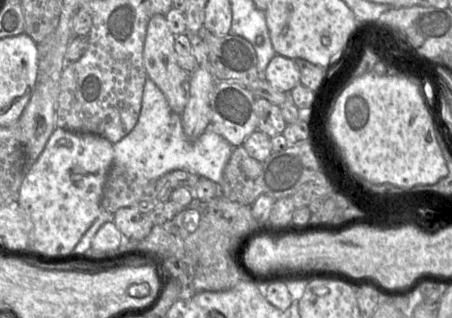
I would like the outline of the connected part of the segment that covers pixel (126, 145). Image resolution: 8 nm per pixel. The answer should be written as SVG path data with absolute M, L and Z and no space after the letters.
M148 77L135 127L113 144L114 162L123 165L137 183L148 183L174 170L186 170L220 184L232 151L231 144L212 129L196 140L189 140L183 131L181 115L172 111L162 91Z

